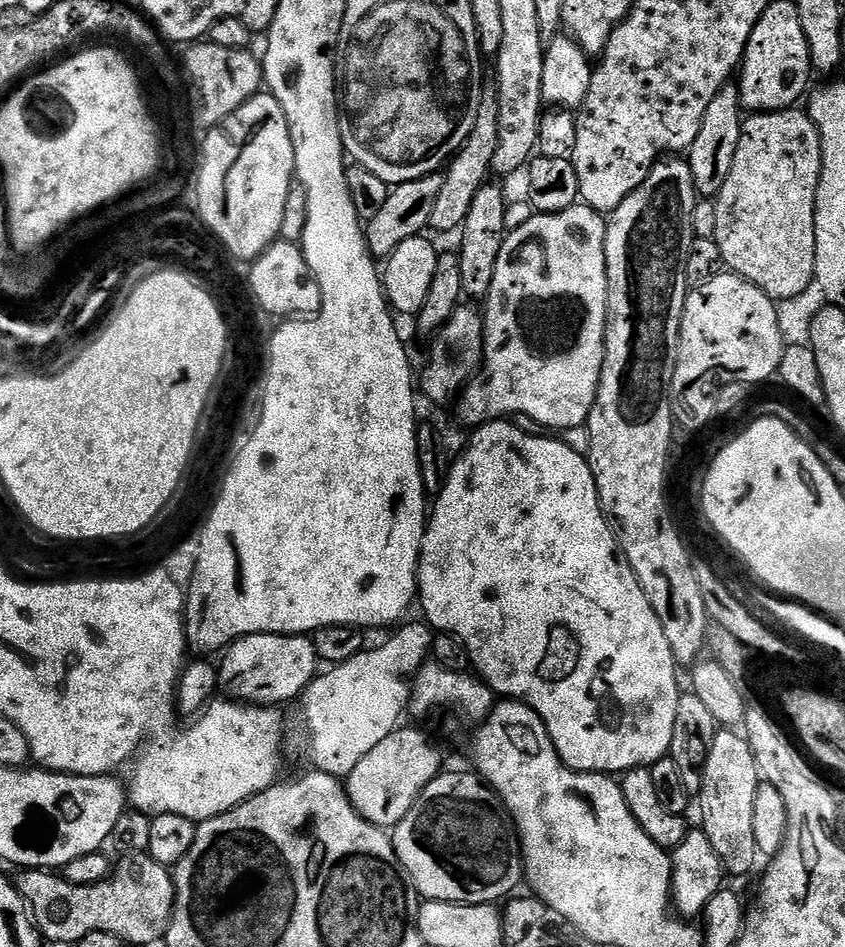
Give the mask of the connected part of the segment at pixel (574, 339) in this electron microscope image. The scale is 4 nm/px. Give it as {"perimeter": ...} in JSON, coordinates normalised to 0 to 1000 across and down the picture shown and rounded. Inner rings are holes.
{"perimeter":[[[690,213],[664,224],[630,226],[621,237],[602,244],[596,250],[596,259],[589,268],[587,288],[581,306],[575,314],[578,326],[573,329],[573,355],[570,354],[570,388],[554,402],[544,422],[544,439],[557,450],[576,448],[593,441],[621,439],[637,446],[646,454],[689,452],[696,447],[696,439],[705,423],[705,413],[710,407],[710,396],[715,390],[715,358],[720,352],[720,282],[717,281],[717,247],[720,239],[716,229]]]}

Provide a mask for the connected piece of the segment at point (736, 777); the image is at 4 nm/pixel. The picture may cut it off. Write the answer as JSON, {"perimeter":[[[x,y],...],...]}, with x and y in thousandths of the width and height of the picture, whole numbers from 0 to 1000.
{"perimeter":[[[871,771],[849,772],[839,788],[833,811],[833,829],[826,839],[828,862],[833,865],[831,878],[850,902],[856,920],[866,925],[880,925],[897,909],[892,889],[892,843],[902,827],[895,798],[884,780]]]}

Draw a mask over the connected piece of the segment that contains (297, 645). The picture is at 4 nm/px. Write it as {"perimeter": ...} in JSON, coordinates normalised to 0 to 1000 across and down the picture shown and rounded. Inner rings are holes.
{"perimeter":[[[321,667],[320,669],[301,669],[299,672],[286,672],[264,690],[259,698],[258,709],[264,730],[273,738],[280,741],[292,741],[304,746],[337,746],[346,738],[359,736],[364,729],[364,723],[375,717],[374,710],[374,684],[368,680],[366,673],[360,669],[338,672],[334,667]]]}

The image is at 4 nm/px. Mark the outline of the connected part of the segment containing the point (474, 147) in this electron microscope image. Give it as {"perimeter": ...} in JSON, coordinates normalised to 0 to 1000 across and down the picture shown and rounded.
{"perimeter":[[[575,99],[568,105],[566,129],[561,129],[561,137],[556,141],[556,146],[535,167],[524,183],[523,201],[518,205],[518,213],[514,218],[511,227],[510,240],[512,242],[517,241],[521,245],[535,245],[540,241],[541,244],[556,226],[556,218],[561,213],[566,201],[573,197],[579,189],[578,182],[583,181],[582,172],[591,154],[591,112],[592,102],[587,99]]]}

